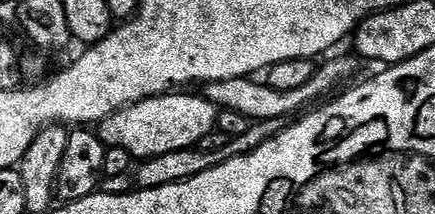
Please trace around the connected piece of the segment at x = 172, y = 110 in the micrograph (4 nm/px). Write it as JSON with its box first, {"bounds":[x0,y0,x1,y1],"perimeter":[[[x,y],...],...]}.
{"bounds":[100,90,220,161],"perimeter":[[[182,90],[165,96],[153,96],[121,108],[100,125],[100,135],[107,148],[123,148],[135,161],[151,160],[160,154],[172,154],[172,150],[196,148],[206,135],[215,131],[214,124],[220,116],[211,100],[205,95],[185,96]]]}

